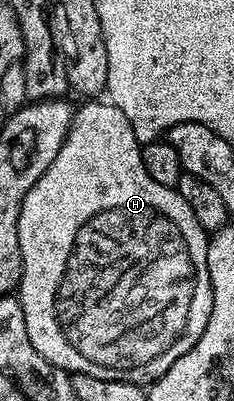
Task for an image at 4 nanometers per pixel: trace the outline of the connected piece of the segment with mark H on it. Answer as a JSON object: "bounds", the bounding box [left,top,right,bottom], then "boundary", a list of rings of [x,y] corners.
{"bounds":[17,101,213,385],"boundary":[[[85,101],[82,107],[76,108],[73,123],[69,126],[65,140],[59,153],[55,153],[55,161],[33,185],[21,202],[17,217],[19,231],[19,249],[21,250],[21,286],[19,298],[23,309],[23,321],[27,325],[27,337],[31,345],[53,367],[60,367],[62,372],[73,375],[90,375],[107,381],[127,381],[138,385],[152,384],[187,349],[191,349],[199,341],[207,321],[211,317],[213,290],[207,273],[207,249],[209,235],[195,221],[195,213],[191,213],[191,205],[183,201],[178,191],[167,185],[159,185],[147,177],[147,169],[143,169],[141,156],[142,144],[137,142],[135,133],[123,117],[118,107],[108,101]]]}

